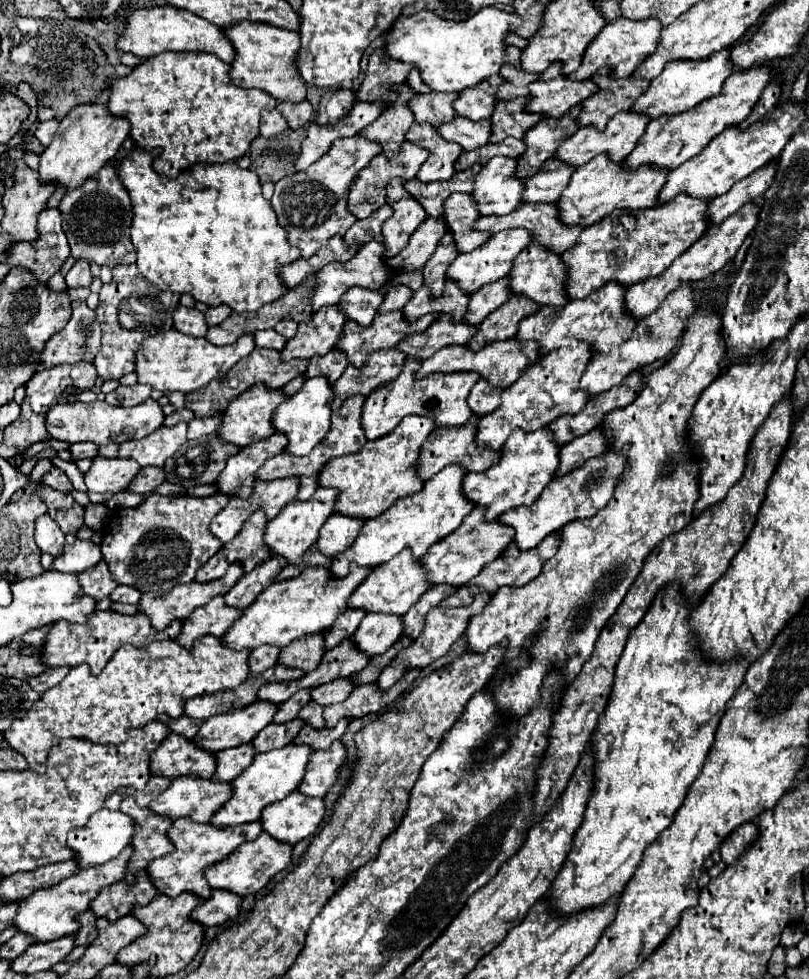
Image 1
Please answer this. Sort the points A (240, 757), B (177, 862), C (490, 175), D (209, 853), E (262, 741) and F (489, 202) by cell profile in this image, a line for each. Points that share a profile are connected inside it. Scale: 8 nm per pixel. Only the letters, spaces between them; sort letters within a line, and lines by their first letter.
A
B D
C F
E

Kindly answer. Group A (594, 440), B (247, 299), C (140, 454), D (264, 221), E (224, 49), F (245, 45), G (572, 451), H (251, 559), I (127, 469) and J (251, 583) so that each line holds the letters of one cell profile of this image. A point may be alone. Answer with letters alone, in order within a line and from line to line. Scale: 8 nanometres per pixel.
A G
B D
C
E
F
H
I
J

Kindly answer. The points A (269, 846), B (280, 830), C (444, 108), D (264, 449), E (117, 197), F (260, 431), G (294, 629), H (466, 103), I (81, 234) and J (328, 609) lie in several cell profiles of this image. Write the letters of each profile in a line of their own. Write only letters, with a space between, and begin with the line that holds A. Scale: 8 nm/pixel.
A
B
C
D
E I
F
G J
H

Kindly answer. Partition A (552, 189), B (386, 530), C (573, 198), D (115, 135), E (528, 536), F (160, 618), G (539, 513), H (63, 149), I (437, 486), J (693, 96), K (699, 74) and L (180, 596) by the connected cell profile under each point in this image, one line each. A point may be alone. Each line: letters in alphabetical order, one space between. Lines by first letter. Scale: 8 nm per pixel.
A
B I
C
D H
E G
F L
J K

